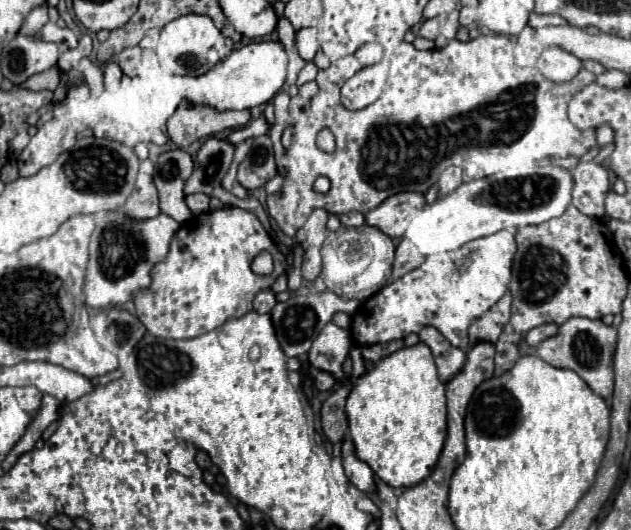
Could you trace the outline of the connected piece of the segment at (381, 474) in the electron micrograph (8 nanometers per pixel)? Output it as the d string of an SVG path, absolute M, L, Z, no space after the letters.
M425 343L399 349L397 353L373 365L371 371L361 375L353 383L345 411L357 457L365 461L373 469L373 473L389 487L413 487L431 475L447 437L447 407L445 385L437 375L433 355L429 353L429 347Z

